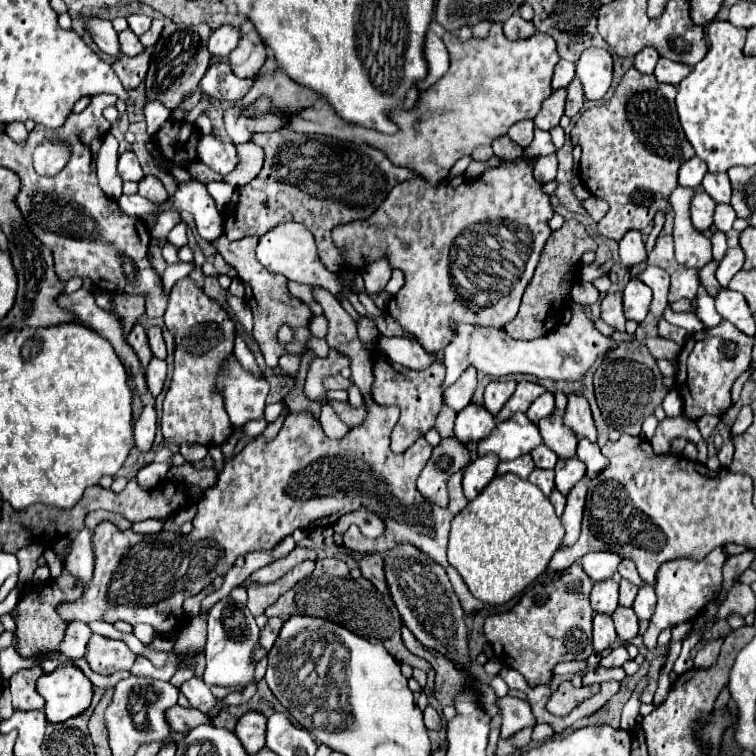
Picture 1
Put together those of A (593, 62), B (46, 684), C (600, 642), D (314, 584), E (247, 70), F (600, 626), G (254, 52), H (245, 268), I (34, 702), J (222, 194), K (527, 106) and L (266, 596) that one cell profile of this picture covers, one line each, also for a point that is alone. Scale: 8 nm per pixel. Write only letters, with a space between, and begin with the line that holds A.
A
B
C F
D
E G
H
I
J
K
L

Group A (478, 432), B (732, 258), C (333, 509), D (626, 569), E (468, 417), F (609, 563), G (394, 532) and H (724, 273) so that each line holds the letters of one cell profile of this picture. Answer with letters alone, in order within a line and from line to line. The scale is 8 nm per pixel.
A E
B H
C G
D
F

